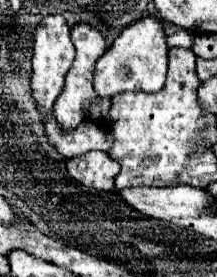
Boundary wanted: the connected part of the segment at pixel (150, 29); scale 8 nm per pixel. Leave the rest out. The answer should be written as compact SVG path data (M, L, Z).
M145 17L137 23L127 25L121 35L113 41L113 45L105 51L103 57L95 63L93 73L93 87L99 97L113 97L117 93L157 93L165 85L167 75L167 45L165 45L165 31L163 25L153 19Z

